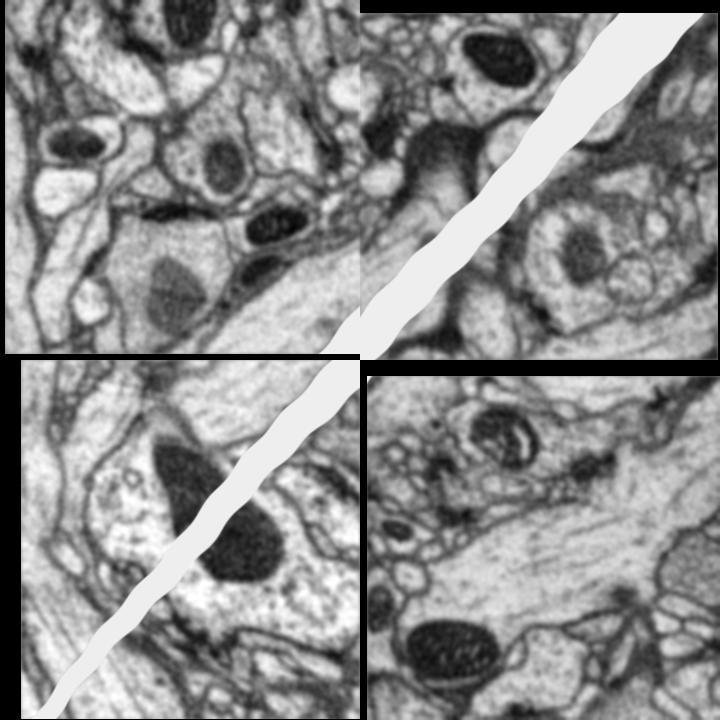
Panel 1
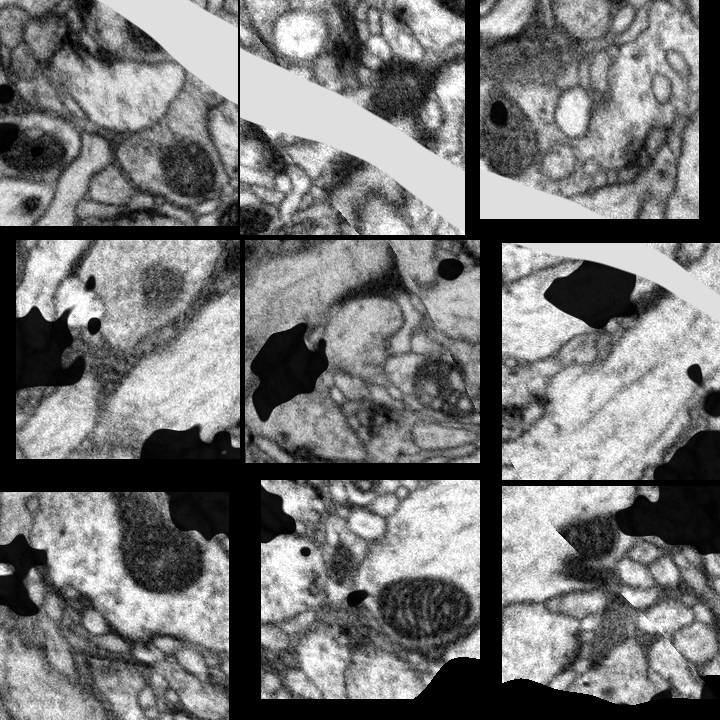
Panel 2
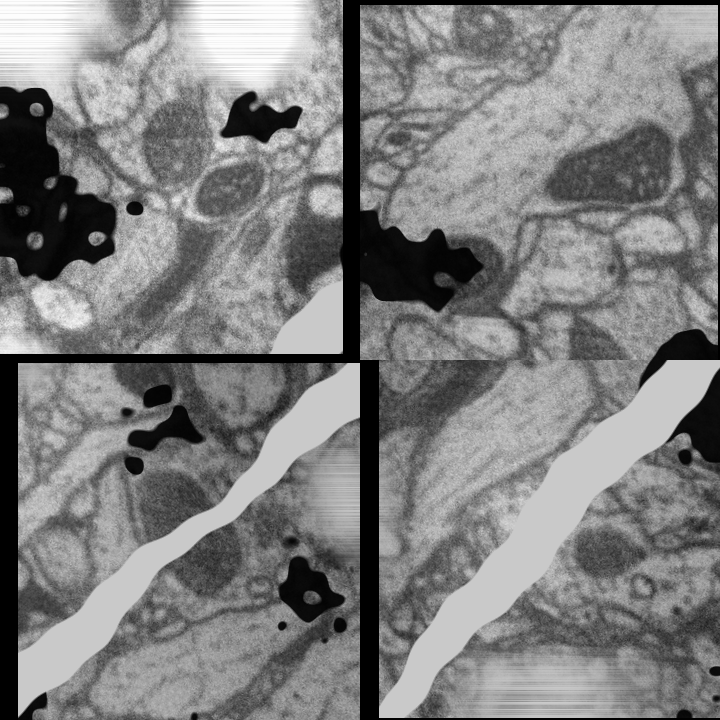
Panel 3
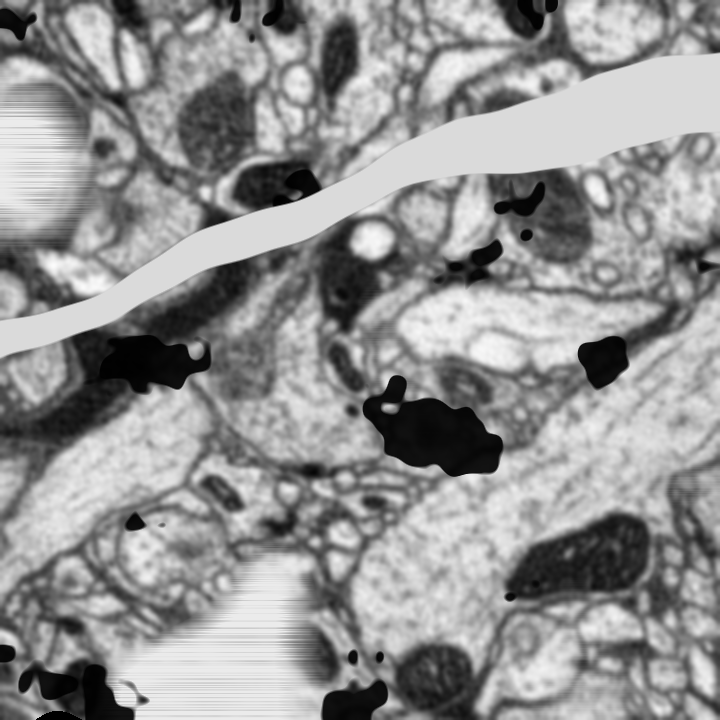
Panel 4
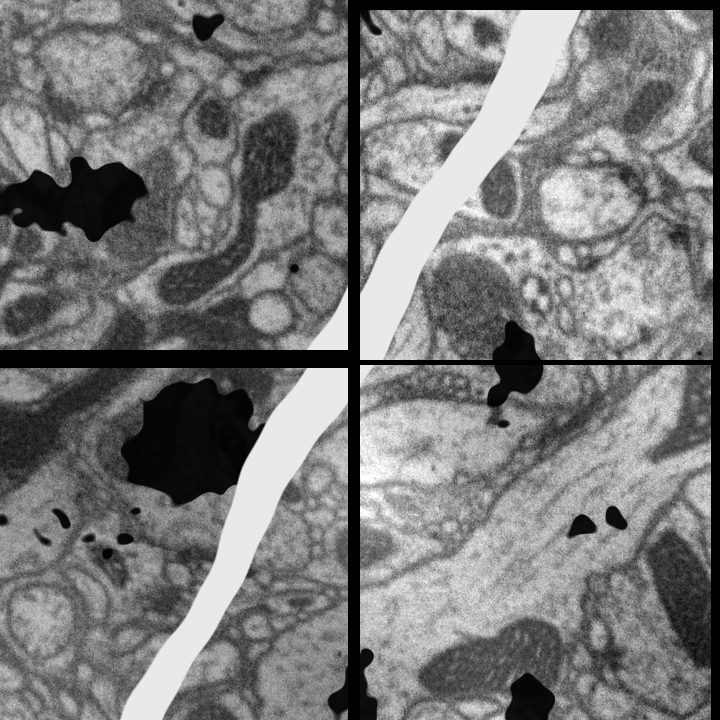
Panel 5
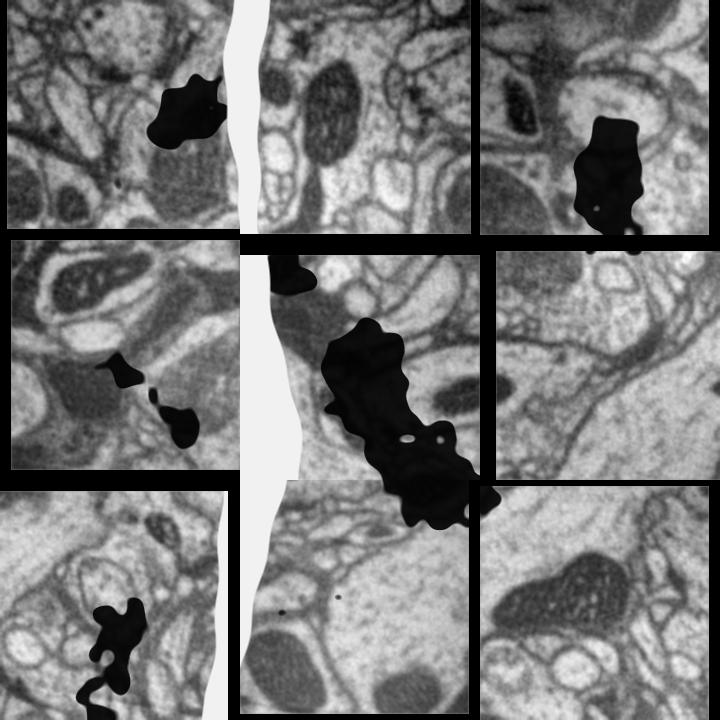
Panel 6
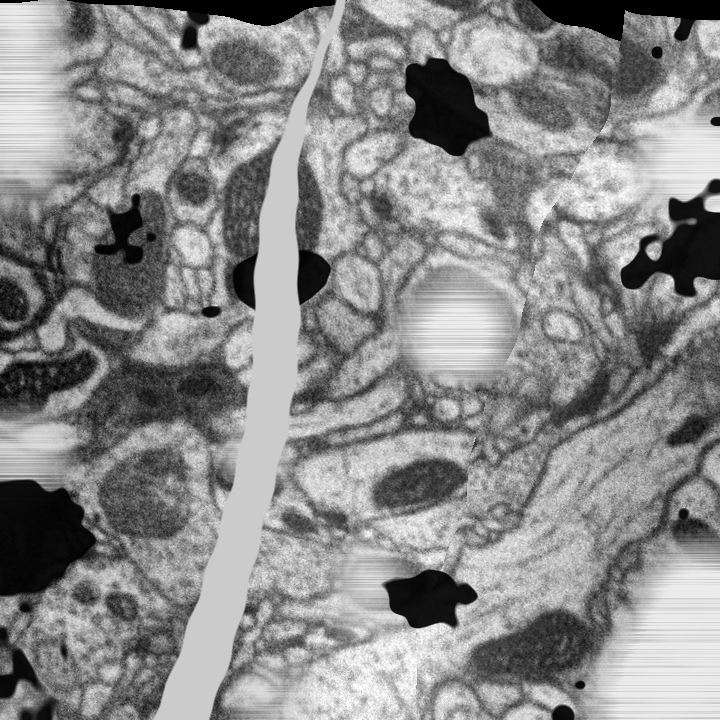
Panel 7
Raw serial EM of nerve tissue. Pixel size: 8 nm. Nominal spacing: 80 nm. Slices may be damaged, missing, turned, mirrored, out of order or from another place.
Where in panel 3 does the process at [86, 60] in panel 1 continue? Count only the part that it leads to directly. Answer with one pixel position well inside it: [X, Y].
[112, 91]

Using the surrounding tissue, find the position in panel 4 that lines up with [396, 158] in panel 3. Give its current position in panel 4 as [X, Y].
[367, 523]

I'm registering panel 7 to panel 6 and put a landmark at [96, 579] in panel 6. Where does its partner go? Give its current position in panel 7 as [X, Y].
[44, 656]

